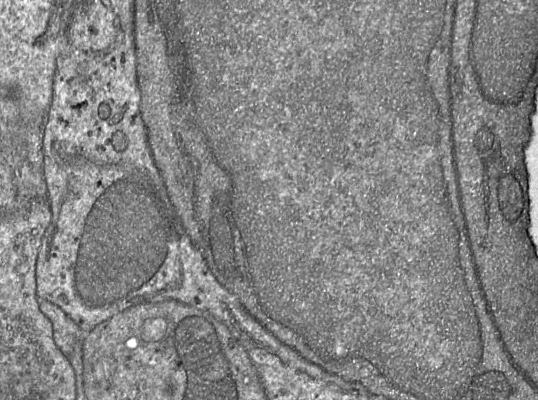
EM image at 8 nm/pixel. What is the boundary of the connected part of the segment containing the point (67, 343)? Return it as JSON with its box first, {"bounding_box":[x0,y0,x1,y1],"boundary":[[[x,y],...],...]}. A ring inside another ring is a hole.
{"bounding_box":[39,299,83,356],"boundary":[[[39,299],[39,309],[52,324],[56,346],[65,356],[69,356],[75,343],[83,339],[82,331],[60,307],[48,300]]]}

